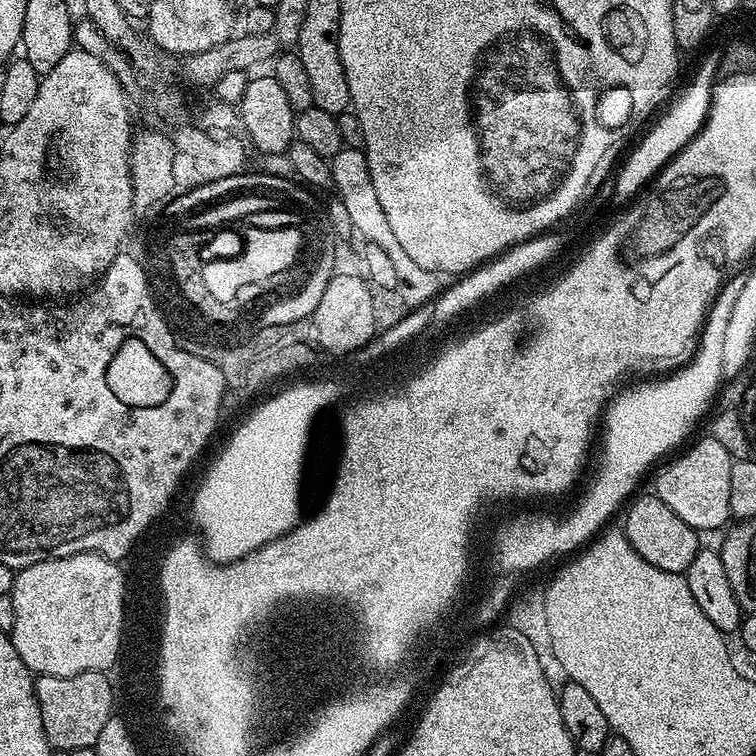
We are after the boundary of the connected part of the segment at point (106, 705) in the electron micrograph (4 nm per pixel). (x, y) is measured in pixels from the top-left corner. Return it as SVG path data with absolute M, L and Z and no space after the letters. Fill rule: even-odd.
M102 672L35 677L38 710L42 710L42 726L53 749L71 754L74 750L95 748L102 726L114 715L114 684L108 679Z

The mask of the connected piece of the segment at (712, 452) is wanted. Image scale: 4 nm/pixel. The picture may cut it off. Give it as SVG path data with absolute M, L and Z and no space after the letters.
M711 434L705 440L697 442L693 448L685 447L677 460L669 459L664 469L656 476L654 495L662 498L682 522L686 522L697 533L712 532L715 528L723 529L729 523L730 510L730 470L734 463L728 453Z

